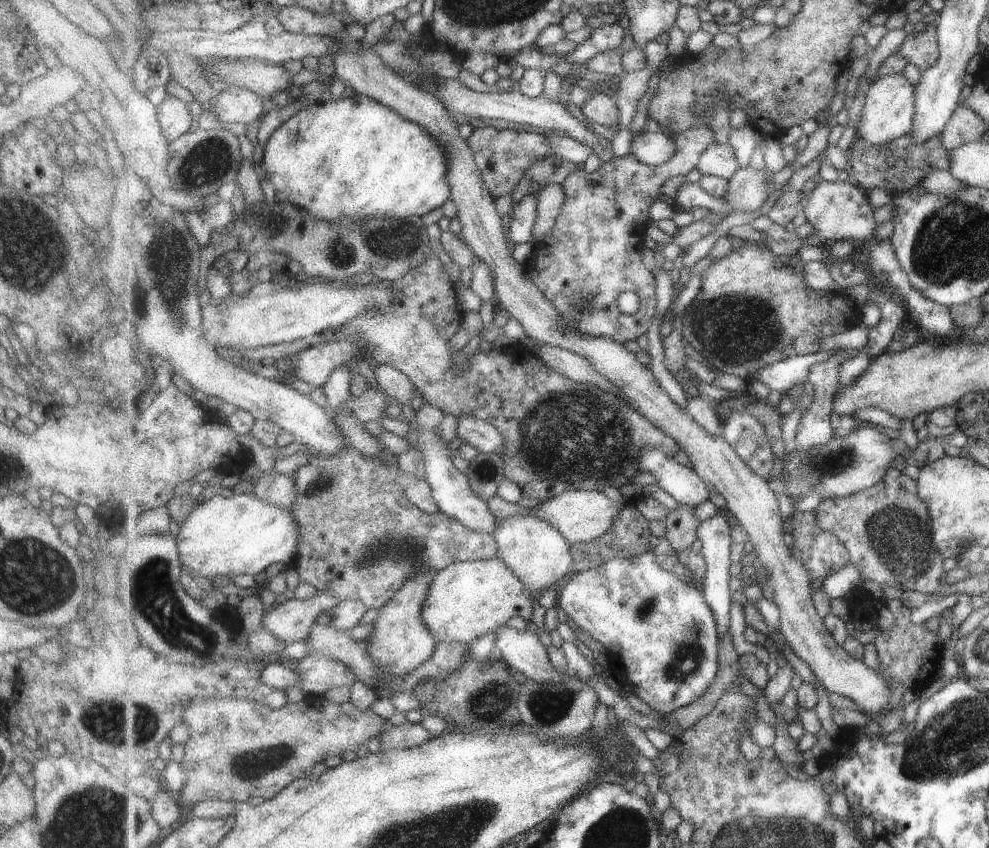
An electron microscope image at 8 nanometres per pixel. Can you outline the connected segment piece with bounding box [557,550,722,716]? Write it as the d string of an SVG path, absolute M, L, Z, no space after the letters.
M647 551L643 555L632 557L629 559L612 559L603 565L588 571L582 571L572 576L571 581L559 592L557 597L557 605L564 617L574 620L574 622L584 630L588 635L600 641L606 648L611 664L620 664L622 670L632 670L632 680L634 680L635 690L640 688L640 696L660 714L672 715L681 708L692 706L697 700L700 700L717 679L721 667L721 642L719 635L718 623L710 606L709 600L706 598L705 591L688 581L682 580L681 577L667 571L662 564L658 562L657 553Z

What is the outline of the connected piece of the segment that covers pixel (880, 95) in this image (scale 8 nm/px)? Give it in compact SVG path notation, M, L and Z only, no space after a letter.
M886 75L872 83L866 96L865 109L857 135L870 144L882 146L905 140L911 134L917 117L917 86L902 75Z

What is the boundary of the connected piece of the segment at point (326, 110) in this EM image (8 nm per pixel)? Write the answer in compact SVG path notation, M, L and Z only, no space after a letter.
M355 94L349 99L338 98L336 101L326 103L317 102L307 106L288 119L281 127L275 130L274 134L266 142L264 159L260 168L263 172L262 178L268 177L276 188L276 198L280 198L285 203L292 203L293 206L297 206L321 221L340 223L346 217L350 219L404 220L426 216L428 212L444 206L448 200L453 198L452 186L447 179L447 174L450 170L449 166L447 149L437 139L434 139L425 128L422 128L422 125L404 118L400 113L394 112L394 109L369 96Z

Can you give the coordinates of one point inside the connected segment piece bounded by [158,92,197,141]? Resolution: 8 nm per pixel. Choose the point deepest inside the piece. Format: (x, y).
(176, 120)

